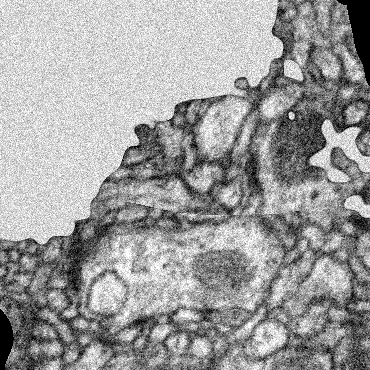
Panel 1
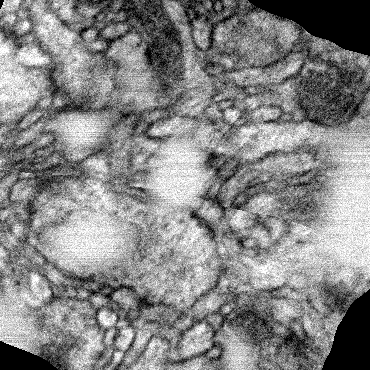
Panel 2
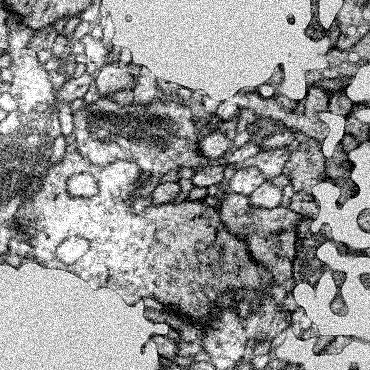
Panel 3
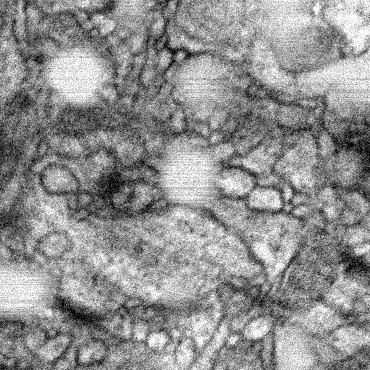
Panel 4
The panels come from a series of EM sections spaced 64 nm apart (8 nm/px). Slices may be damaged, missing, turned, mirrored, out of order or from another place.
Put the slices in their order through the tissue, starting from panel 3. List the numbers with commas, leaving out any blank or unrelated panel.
3, 4, 2, 1

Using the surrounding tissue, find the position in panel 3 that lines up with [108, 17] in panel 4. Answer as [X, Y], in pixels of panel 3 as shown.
[83, 19]

